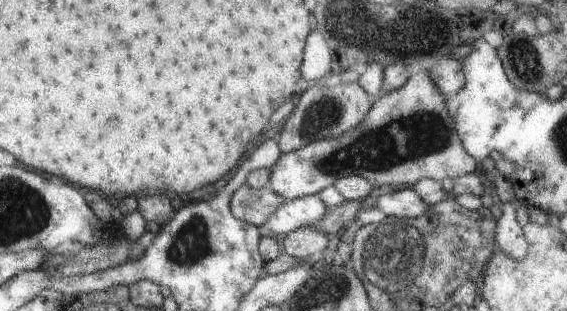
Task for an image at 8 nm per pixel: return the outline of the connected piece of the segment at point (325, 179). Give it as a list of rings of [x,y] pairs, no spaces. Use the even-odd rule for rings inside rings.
[[[420,70],[410,76],[402,87],[388,91],[373,102],[364,116],[352,129],[340,133],[338,137],[319,139],[307,143],[294,151],[280,154],[276,163],[271,165],[272,171],[265,186],[284,197],[286,200],[303,198],[326,186],[332,186],[336,179],[346,176],[362,176],[373,185],[414,185],[421,179],[442,180],[444,177],[454,179],[459,175],[474,172],[478,169],[478,160],[468,155],[458,139],[453,121],[446,111],[445,98],[434,87],[432,79],[426,75],[426,71]]]

